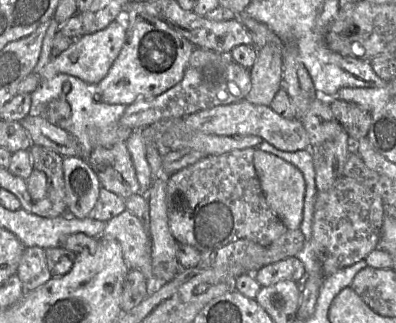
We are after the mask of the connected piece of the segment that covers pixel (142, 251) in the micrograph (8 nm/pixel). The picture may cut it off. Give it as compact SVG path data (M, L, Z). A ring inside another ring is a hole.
M128 209L109 220L103 237L116 240L131 269L140 270L146 278L155 278L151 264L151 238L141 220Z

